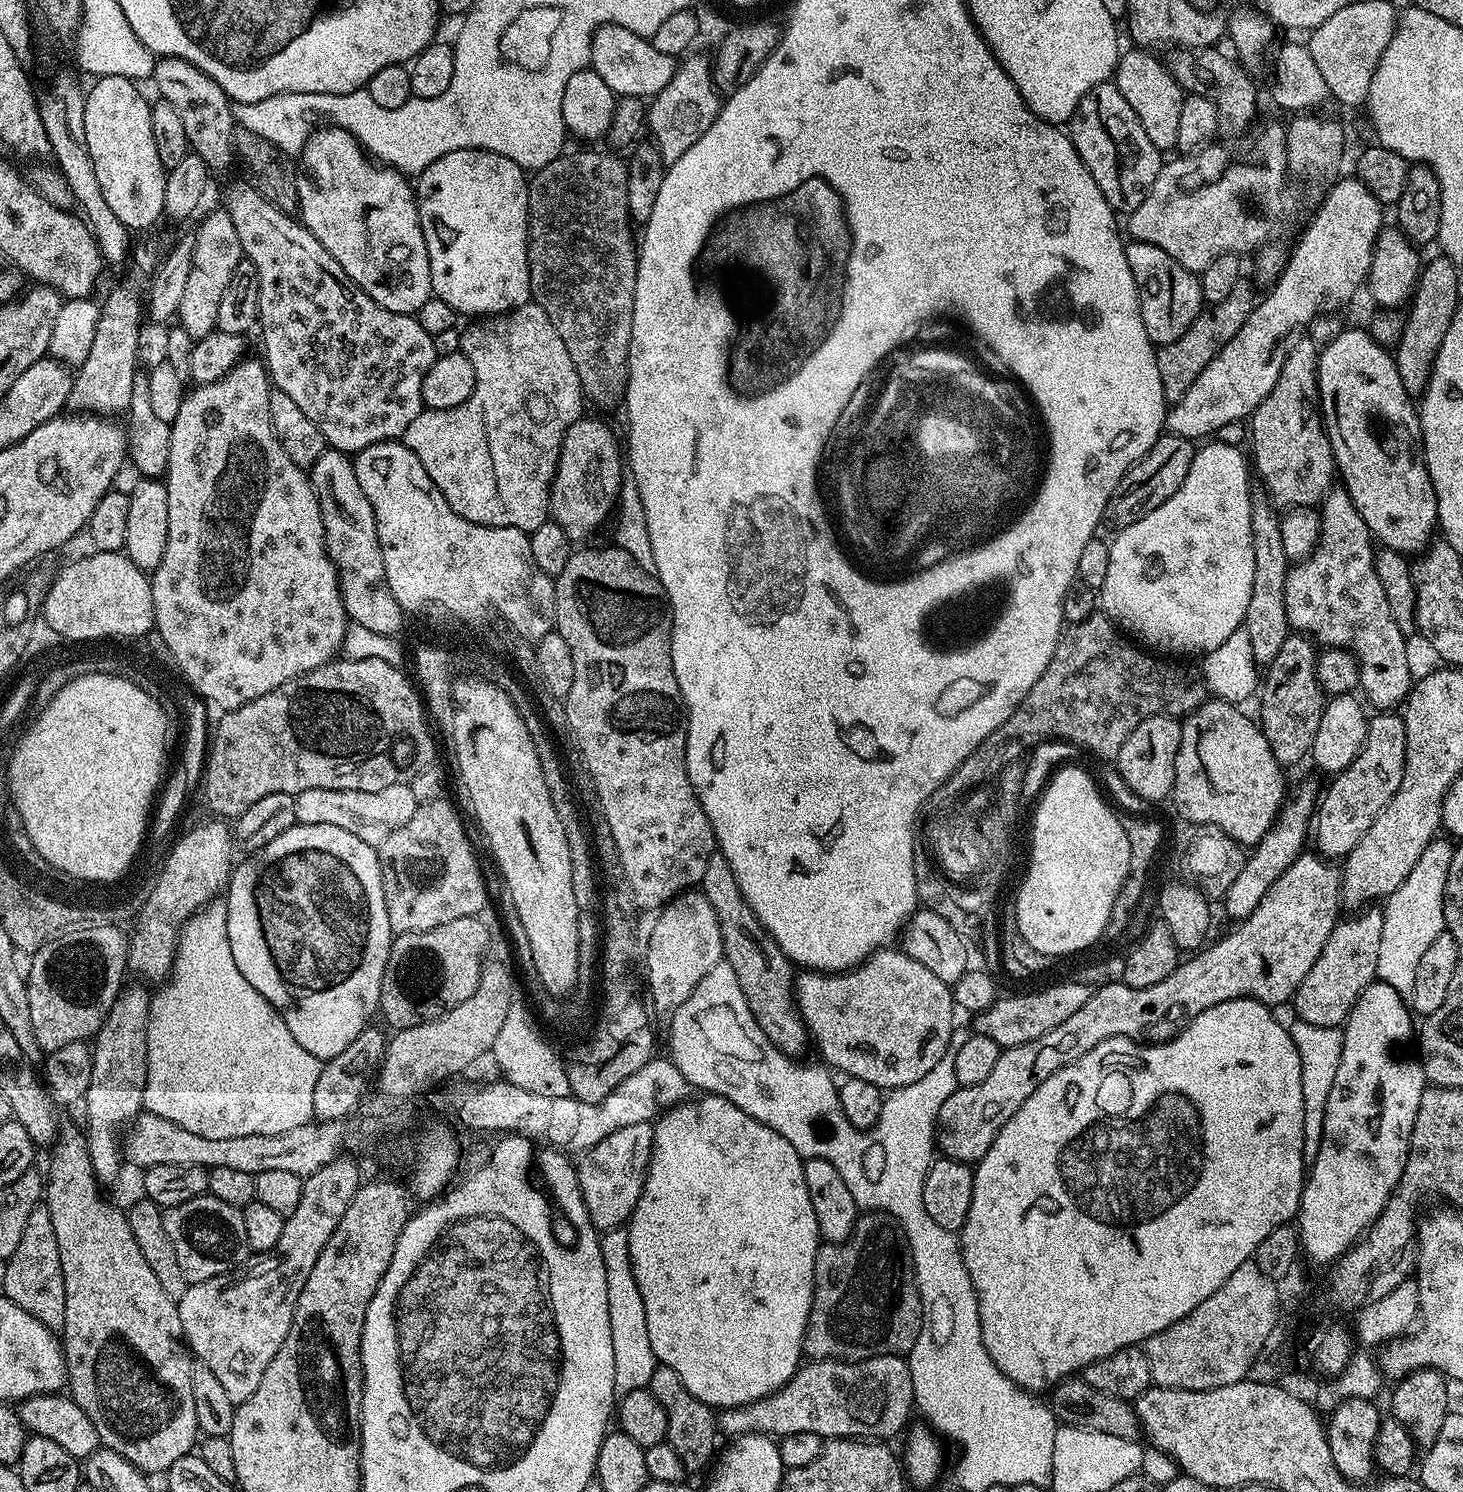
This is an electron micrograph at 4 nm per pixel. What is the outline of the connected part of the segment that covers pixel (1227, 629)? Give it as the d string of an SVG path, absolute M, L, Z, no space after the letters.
M1208 442L1197 447L1194 462L1190 462L1190 474L1186 474L1186 482L1182 482L1182 486L1178 486L1178 490L1174 490L1174 494L1166 498L1166 502L1162 502L1158 510L1150 510L1146 518L1130 522L1130 526L1119 529L1113 535L1116 537L1111 537L1108 546L1110 567L1106 574L1106 582L1102 582L1102 586L1098 589L1099 607L1103 615L1107 616L1123 635L1153 653L1167 654L1172 658L1188 658L1184 656L1203 658L1210 654L1210 650L1218 650L1218 646L1222 646L1222 642L1226 642L1226 638L1230 638L1230 634L1237 632L1243 625L1246 606L1250 606L1250 590L1254 587L1254 542L1250 534L1250 502L1253 494L1253 489L1248 488L1250 464L1245 453L1243 456L1240 452L1242 451L1239 447L1219 442Z

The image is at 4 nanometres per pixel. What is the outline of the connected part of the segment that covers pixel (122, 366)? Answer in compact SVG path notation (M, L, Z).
M120 284L100 304L98 330L86 362L75 369L68 408L76 414L95 414L115 417L115 412L127 413L130 394L138 375L136 358L140 354L140 316L142 320L142 292Z

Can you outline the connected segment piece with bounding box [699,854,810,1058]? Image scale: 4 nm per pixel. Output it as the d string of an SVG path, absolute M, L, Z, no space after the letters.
M714 854L710 862L706 862L706 874L702 874L699 887L717 915L724 947L723 959L727 960L730 966L734 966L734 974L738 974L738 986L742 986L742 994L750 1006L750 1014L754 1014L758 1026L766 1034L768 1041L778 1050L782 1050L787 1056L793 1058L803 1057L803 1052L810 1048L810 1037L808 1027L804 1025L804 1019L801 1018L800 1010L796 1007L796 976L792 961L780 949L776 939L768 933L766 926L758 922L754 910L750 910L738 886L738 878L734 878L734 870L730 870L730 862L726 862L724 856Z

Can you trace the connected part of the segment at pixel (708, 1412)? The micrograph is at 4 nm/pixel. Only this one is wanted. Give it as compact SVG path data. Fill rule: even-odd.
M665 1364L656 1367L647 1389L660 1403L662 1410L666 1410L666 1422L668 1423L666 1443L674 1446L674 1450L678 1450L678 1454L684 1457L685 1473L692 1474L692 1472L700 1471L703 1473L713 1463L718 1452L718 1444L716 1448L717 1413L706 1402L694 1398L694 1394L690 1394L690 1390L682 1386L682 1378L678 1378L678 1374L674 1374L674 1370L670 1370L670 1366ZM695 1452L696 1456L692 1456Z

